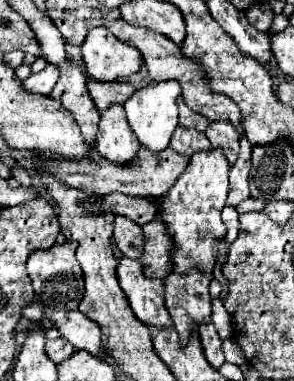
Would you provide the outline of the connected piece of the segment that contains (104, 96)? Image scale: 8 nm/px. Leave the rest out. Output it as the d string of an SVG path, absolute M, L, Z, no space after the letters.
M88 79L88 93L92 95L92 101L96 103L98 111L104 111L112 103L124 103L128 95L134 93L134 85L118 81L118 83L94 83L94 79Z

